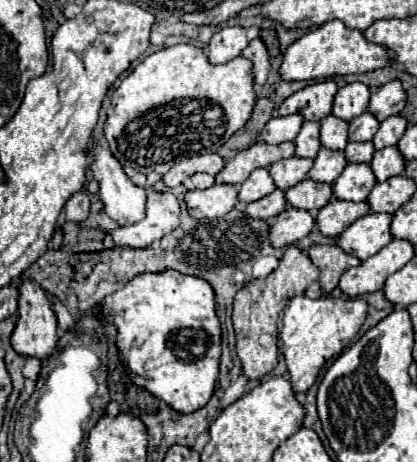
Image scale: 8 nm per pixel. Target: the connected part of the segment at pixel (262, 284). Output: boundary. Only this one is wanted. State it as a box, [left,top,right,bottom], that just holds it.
[233,246,319,380]

